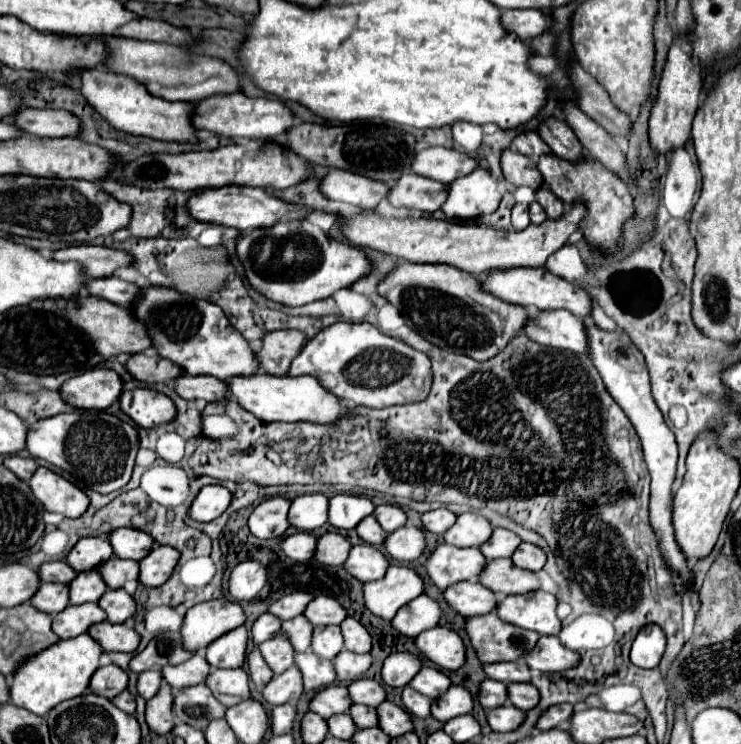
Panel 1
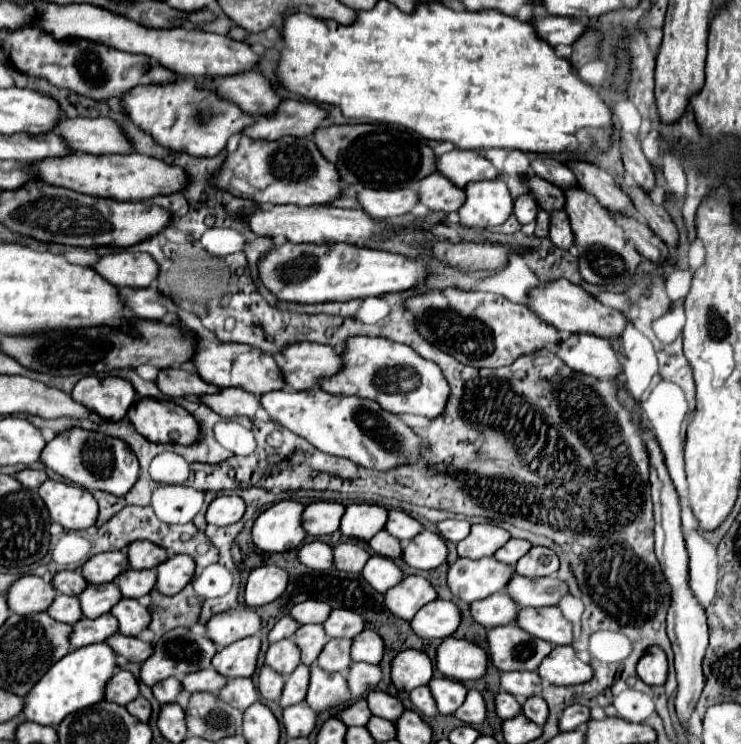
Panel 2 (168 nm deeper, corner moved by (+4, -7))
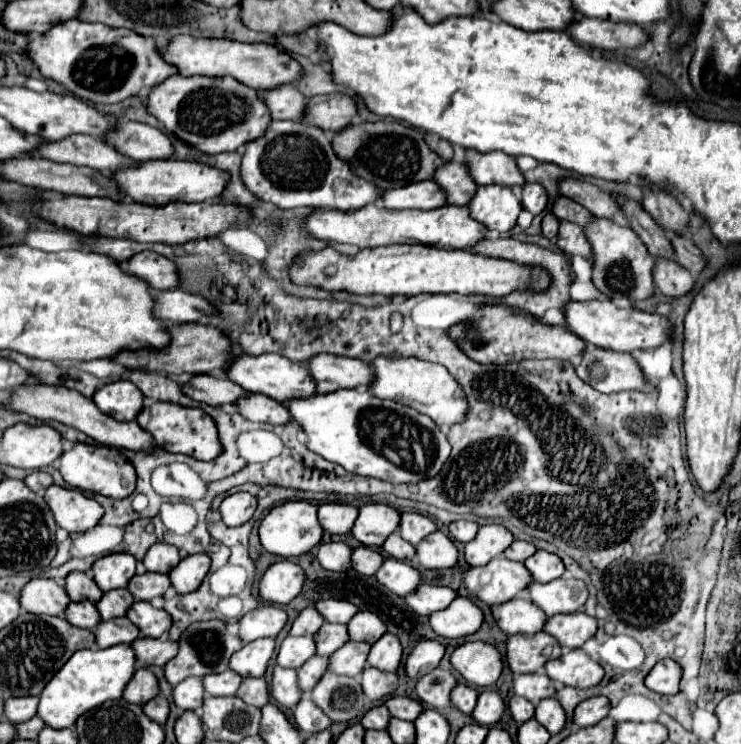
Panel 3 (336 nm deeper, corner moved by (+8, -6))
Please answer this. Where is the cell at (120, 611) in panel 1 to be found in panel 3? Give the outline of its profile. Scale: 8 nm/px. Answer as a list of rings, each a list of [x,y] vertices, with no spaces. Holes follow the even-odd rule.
[[[134,602],[132,608],[128,610],[128,618],[148,638],[160,638],[160,636],[168,634],[170,626],[172,626],[170,614],[166,614],[166,610],[154,608],[150,602]]]

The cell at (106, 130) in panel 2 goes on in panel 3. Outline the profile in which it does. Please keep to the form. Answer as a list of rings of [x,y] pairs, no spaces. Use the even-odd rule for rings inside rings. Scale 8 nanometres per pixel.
[[[120,122],[106,142],[138,162],[168,160],[174,156],[170,138],[162,130],[140,122]]]

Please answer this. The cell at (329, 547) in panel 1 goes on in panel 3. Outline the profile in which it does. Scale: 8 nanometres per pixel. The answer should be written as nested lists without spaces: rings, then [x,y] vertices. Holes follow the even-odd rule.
[[[360,546],[352,552],[352,568],[360,574],[366,574],[366,576],[374,576],[378,566],[382,566],[384,560],[386,558],[382,552],[366,548],[366,546]]]

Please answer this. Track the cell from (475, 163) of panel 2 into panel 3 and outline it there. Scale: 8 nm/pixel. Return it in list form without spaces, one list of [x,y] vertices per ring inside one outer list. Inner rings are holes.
[[[466,150],[466,160],[474,182],[478,184],[498,184],[498,186],[524,186],[526,180],[514,158],[502,152],[480,154],[476,150]]]

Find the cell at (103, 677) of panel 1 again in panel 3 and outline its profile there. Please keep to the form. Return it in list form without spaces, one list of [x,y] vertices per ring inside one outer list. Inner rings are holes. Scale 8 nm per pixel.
[[[138,670],[134,678],[128,682],[122,698],[132,704],[146,704],[150,702],[150,698],[156,698],[158,692],[160,692],[160,686],[158,686],[158,678],[154,676],[154,672]]]

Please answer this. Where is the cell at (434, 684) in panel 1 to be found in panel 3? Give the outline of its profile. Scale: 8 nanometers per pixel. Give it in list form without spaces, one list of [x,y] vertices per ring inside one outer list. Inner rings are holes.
[[[458,684],[452,692],[452,704],[460,708],[464,714],[472,714],[478,700],[478,692],[466,684]]]

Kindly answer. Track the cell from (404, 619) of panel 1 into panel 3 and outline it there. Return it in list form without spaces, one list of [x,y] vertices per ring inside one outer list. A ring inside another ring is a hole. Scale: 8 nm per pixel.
[[[456,598],[450,608],[434,612],[430,626],[442,638],[462,638],[478,632],[484,624],[484,612],[470,598]]]

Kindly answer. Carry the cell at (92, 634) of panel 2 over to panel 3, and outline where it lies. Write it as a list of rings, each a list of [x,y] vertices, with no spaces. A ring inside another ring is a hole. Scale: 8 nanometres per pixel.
[[[112,618],[98,624],[96,642],[100,648],[110,648],[116,644],[132,644],[140,638],[140,630],[128,618]]]

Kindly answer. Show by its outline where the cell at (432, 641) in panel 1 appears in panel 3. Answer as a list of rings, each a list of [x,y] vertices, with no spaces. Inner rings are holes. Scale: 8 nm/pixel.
[[[466,642],[454,650],[452,666],[468,684],[492,686],[504,670],[504,656],[488,642]]]

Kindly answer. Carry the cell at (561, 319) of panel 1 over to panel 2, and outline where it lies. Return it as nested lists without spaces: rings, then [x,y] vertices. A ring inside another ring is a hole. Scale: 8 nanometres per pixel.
[[[572,333],[558,343],[554,353],[574,371],[592,375],[596,379],[616,379],[622,375],[622,367],[610,341],[590,333]]]

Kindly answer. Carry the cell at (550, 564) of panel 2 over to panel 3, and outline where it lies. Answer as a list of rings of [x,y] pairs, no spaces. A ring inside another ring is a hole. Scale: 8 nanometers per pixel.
[[[538,550],[534,556],[530,556],[526,562],[526,568],[532,572],[536,582],[550,582],[564,574],[564,564],[556,554],[550,554],[546,550]]]

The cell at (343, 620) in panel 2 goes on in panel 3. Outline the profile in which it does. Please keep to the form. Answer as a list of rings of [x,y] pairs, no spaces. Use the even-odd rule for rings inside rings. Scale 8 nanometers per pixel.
[[[362,612],[356,614],[350,622],[348,622],[348,632],[352,640],[362,640],[362,642],[370,642],[374,644],[378,638],[382,638],[382,634],[386,634],[386,624],[374,614],[374,612]]]

